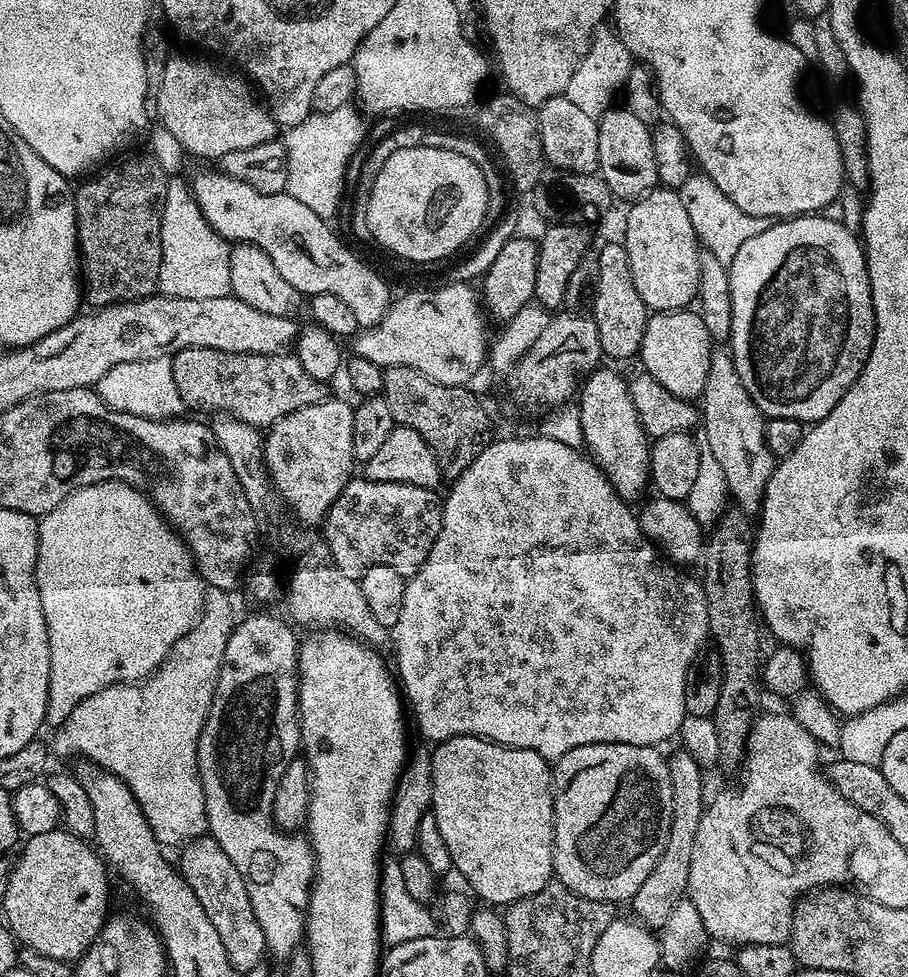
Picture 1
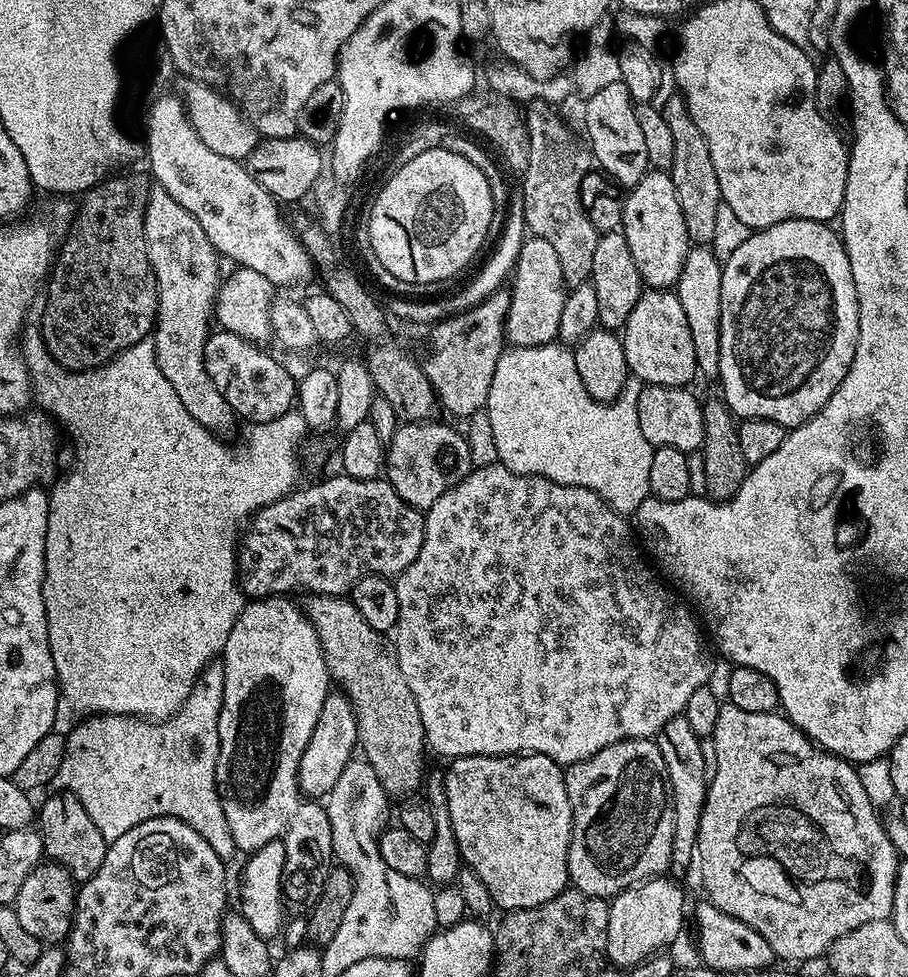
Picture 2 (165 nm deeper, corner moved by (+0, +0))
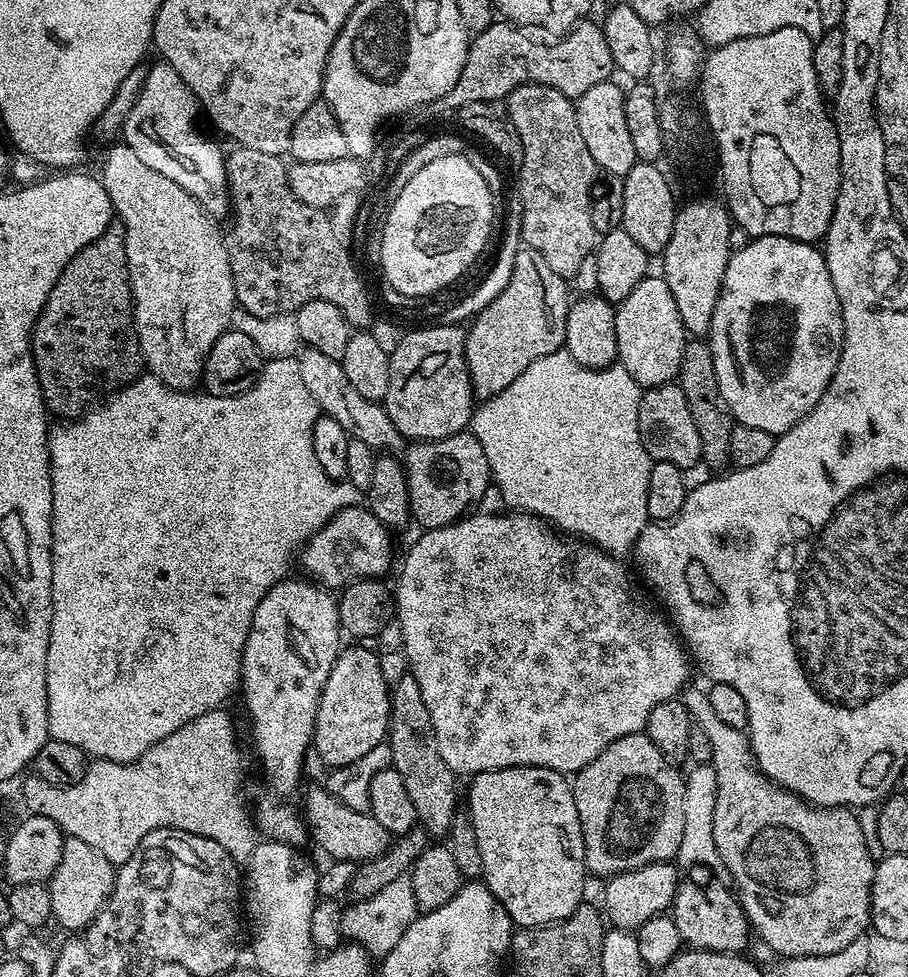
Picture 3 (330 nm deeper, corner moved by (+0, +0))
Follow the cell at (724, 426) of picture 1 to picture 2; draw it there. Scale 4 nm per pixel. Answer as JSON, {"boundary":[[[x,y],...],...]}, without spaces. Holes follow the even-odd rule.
{"boundary":[[[689,247],[686,262],[682,266],[682,274],[678,278],[674,291],[678,302],[682,302],[682,311],[686,314],[686,322],[690,326],[690,339],[694,341],[694,358],[699,375],[719,377],[720,355],[722,354],[722,338],[720,337],[722,263],[712,253],[711,247]]]}

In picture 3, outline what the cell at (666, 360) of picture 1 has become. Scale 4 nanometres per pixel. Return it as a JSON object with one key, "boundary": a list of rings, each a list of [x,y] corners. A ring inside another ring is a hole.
{"boundary":[[[663,275],[645,276],[642,282],[638,282],[638,286],[634,286],[634,290],[630,290],[630,295],[623,302],[615,305],[615,310],[614,330],[618,334],[618,362],[630,374],[630,378],[634,378],[634,382],[638,382],[641,389],[673,383],[680,374],[686,333],[682,326],[682,318],[678,318],[674,294],[670,294],[670,286],[666,286]]]}

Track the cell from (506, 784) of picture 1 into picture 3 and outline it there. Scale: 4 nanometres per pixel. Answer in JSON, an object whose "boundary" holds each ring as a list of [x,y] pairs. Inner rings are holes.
{"boundary":[[[527,764],[521,768],[499,768],[489,772],[477,772],[475,776],[471,777],[469,784],[472,785],[468,788],[468,809],[466,809],[466,815],[472,821],[474,835],[478,840],[478,849],[481,851],[482,866],[484,867],[482,880],[483,883],[488,885],[489,890],[494,894],[494,898],[498,898],[498,902],[502,902],[502,906],[506,910],[506,914],[511,918],[513,925],[517,929],[541,928],[547,924],[557,924],[559,920],[570,918],[570,914],[574,914],[574,910],[579,908],[585,899],[584,876],[586,877],[586,869],[584,867],[582,826],[578,818],[578,810],[574,806],[572,785],[566,779],[565,773]]]}

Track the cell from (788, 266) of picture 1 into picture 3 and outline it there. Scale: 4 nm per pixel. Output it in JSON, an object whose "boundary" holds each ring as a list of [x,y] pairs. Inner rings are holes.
{"boundary":[[[758,236],[749,239],[746,246],[733,251],[728,257],[726,274],[722,278],[722,290],[718,294],[718,306],[714,306],[710,343],[714,354],[714,374],[718,374],[718,390],[722,390],[722,398],[726,398],[726,406],[730,406],[732,419],[737,424],[754,426],[757,430],[766,430],[766,434],[778,437],[802,422],[802,418],[806,418],[806,414],[810,414],[810,410],[818,406],[818,398],[826,394],[826,386],[830,386],[830,378],[834,378],[834,370],[838,370],[843,341],[842,306],[838,302],[838,290],[834,290],[834,282],[830,282],[830,270],[824,261],[823,251],[816,244],[781,236]]]}

